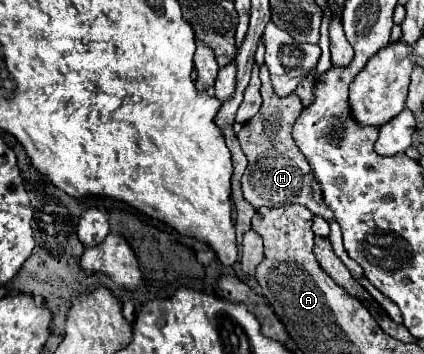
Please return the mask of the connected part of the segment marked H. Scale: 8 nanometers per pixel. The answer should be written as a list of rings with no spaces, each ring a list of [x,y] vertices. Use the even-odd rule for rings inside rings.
[[[261,66],[261,98],[263,104],[259,112],[243,124],[243,130],[237,134],[237,140],[247,156],[247,170],[241,178],[241,188],[243,188],[243,198],[253,206],[285,206],[285,204],[303,204],[307,206],[315,216],[333,222],[333,210],[325,204],[323,192],[319,182],[313,176],[313,170],[309,162],[305,160],[303,152],[293,140],[293,124],[297,116],[301,114],[303,106],[297,94],[289,94],[285,98],[277,96],[273,92],[271,80],[269,80],[269,70]]]

